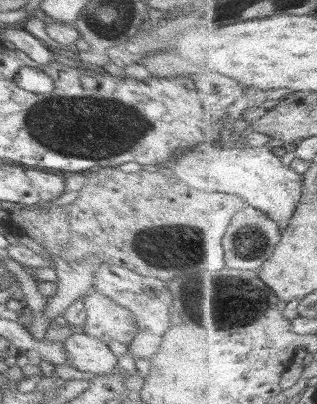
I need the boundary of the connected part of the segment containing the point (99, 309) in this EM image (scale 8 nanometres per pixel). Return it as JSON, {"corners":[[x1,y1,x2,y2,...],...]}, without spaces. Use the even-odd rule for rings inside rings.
{"corners":[[93,292,83,297,83,312,85,322,82,334,101,343,129,345,137,333,135,318,101,294]]}

